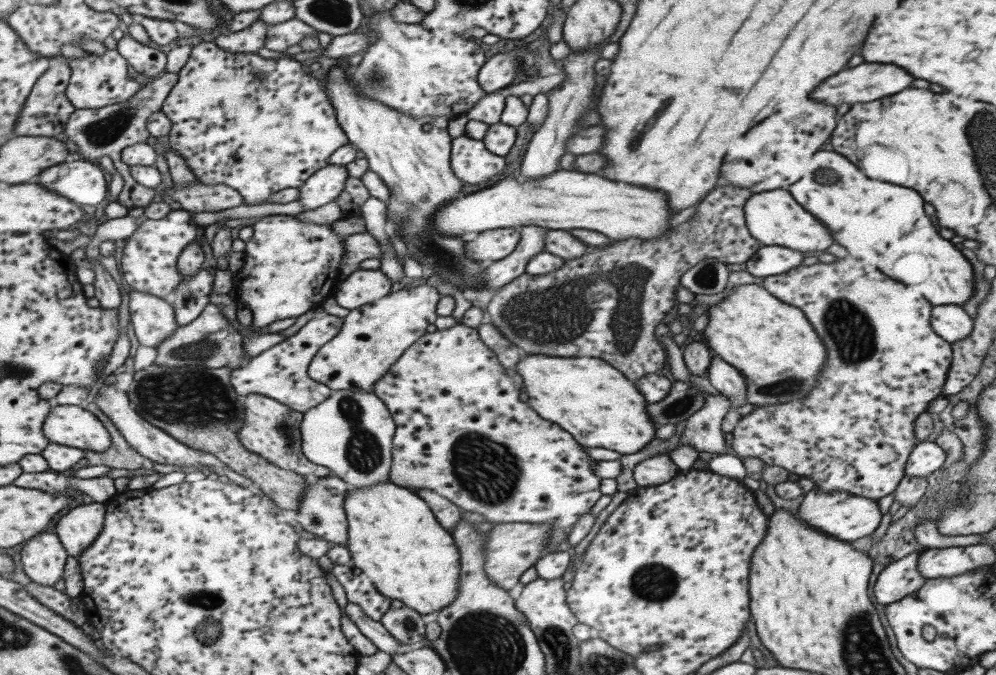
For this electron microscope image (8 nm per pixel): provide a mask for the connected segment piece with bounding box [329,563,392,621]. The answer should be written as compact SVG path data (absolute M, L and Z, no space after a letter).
M332 563L329 571L343 587L346 599L357 604L367 618L378 621L389 608L392 600L381 595L357 567Z

